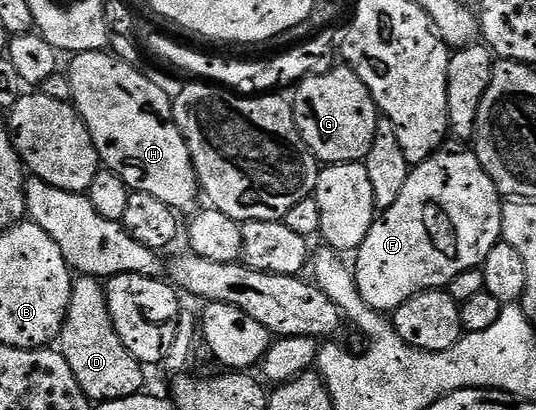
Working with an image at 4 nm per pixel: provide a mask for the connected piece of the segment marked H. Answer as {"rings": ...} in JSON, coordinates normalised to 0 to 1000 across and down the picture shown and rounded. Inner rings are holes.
{"rings":[[[209,127],[147,129],[131,149],[136,151],[125,166],[125,185],[136,224],[134,254],[166,312],[187,400],[218,422],[246,468],[289,476],[289,485],[332,515],[358,512],[371,483],[368,420],[349,349],[323,295],[323,249],[317,234],[289,207],[284,185],[269,188],[257,161],[239,159]]]}

